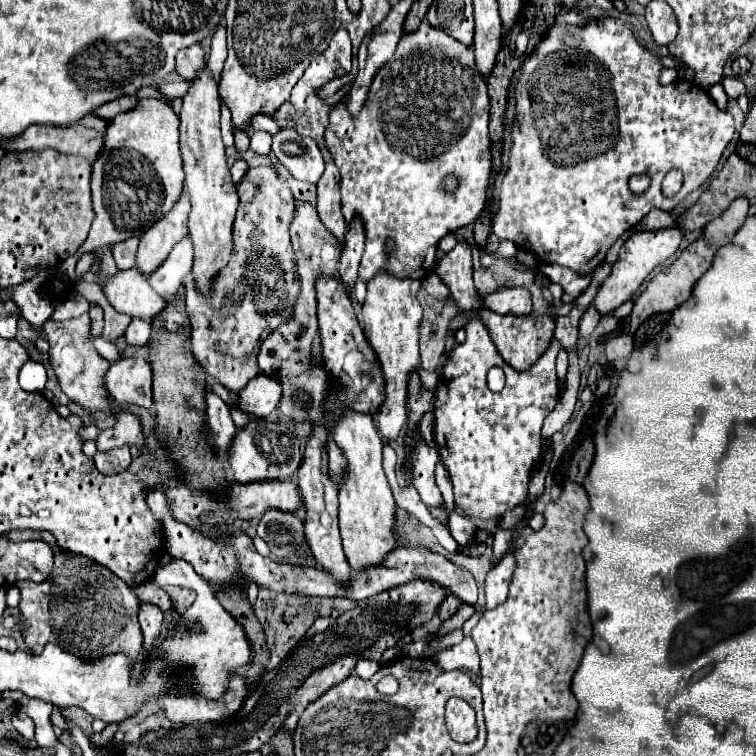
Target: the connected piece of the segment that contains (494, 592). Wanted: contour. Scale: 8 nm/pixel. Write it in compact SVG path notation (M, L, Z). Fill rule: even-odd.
M509 549L505 553L505 557L501 559L501 563L497 567L493 567L487 575L487 583L485 583L485 595L487 595L487 605L483 607L483 611L493 609L497 605L501 605L507 599L507 589L509 589L509 581L513 577L515 571L515 549Z

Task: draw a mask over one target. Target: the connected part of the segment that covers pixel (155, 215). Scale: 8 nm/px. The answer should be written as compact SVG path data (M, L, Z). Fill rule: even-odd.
M141 99L133 111L121 113L109 121L105 141L107 145L103 155L95 161L91 175L95 211L93 227L83 247L59 267L67 283L75 281L75 263L81 253L145 233L161 219L161 215L173 209L183 191L185 173L179 153L179 117L169 103L159 99Z

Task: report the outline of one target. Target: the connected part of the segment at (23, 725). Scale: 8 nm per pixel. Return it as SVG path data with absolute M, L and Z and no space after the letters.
M15 713L13 715L13 727L17 729L17 733L25 739L25 741L31 741L35 737L35 723L29 715L25 713Z

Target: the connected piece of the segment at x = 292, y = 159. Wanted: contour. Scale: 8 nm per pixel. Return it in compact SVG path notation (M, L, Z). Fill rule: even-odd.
M281 129L279 133L273 135L273 153L275 153L275 157L289 169L289 173L291 173L295 179L299 179L299 181L317 183L319 177L321 177L323 171L325 171L325 161L323 161L323 155L321 155L317 143L315 143L311 137L299 135L295 129Z

